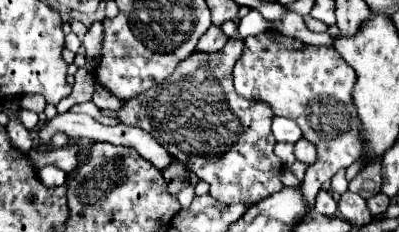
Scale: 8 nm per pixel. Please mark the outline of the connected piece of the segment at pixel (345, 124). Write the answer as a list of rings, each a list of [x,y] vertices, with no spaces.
[[[264,31],[244,39],[244,51],[234,65],[234,87],[246,99],[258,99],[272,107],[274,115],[296,121],[304,139],[316,143],[318,159],[306,171],[302,195],[314,209],[316,193],[338,169],[350,167],[362,155],[358,131],[358,113],[352,103],[354,69],[334,51],[312,47],[296,37],[284,37],[278,31]]]

